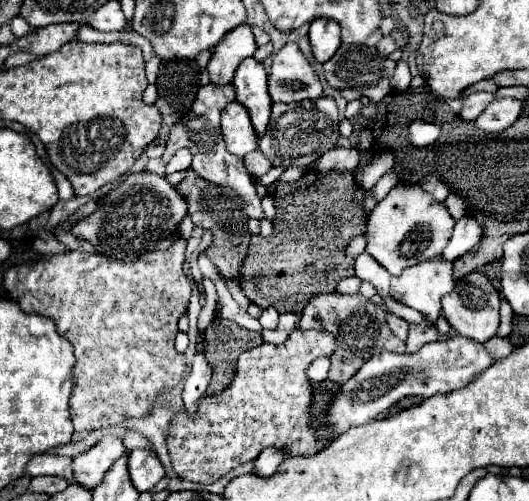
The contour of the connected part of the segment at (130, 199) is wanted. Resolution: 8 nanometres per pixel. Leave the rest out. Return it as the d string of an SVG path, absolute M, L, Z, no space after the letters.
M153 173L129 175L103 201L105 205L101 205L99 211L77 223L71 233L97 245L99 253L125 261L131 261L141 253L151 251L155 243L167 239L169 231L173 231L187 213L187 205L183 203L183 197L175 191L175 187Z

